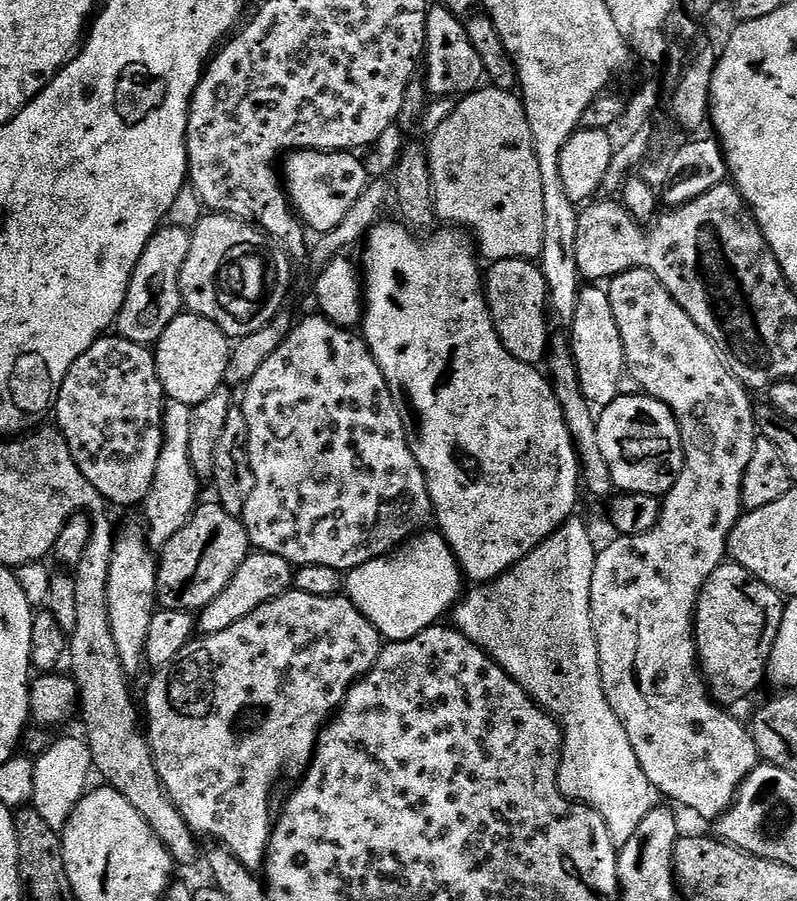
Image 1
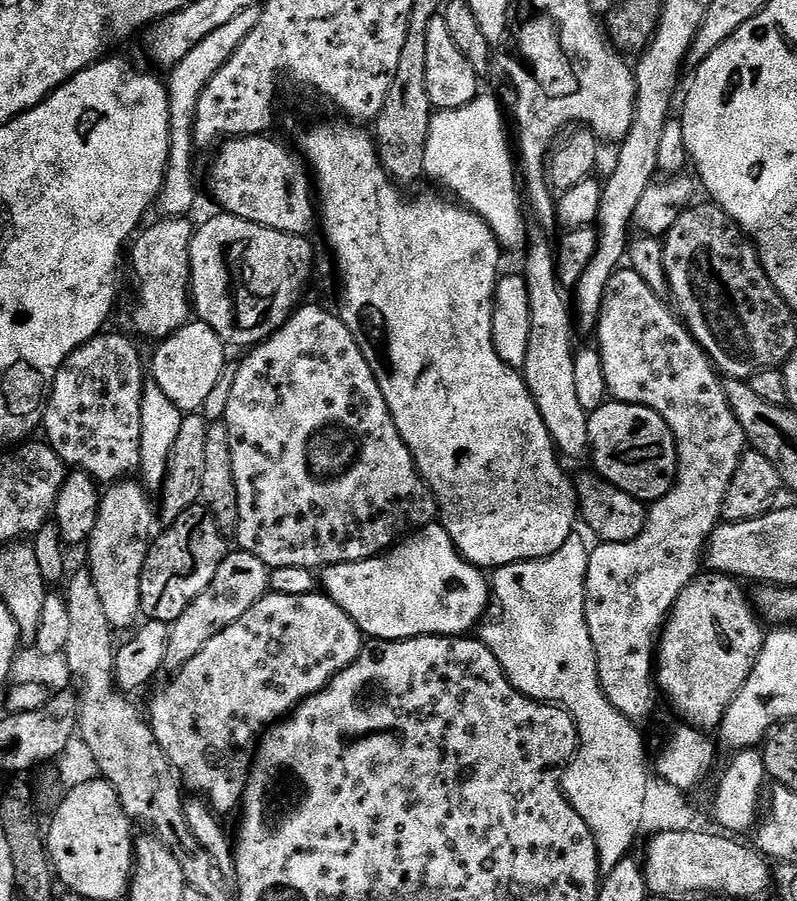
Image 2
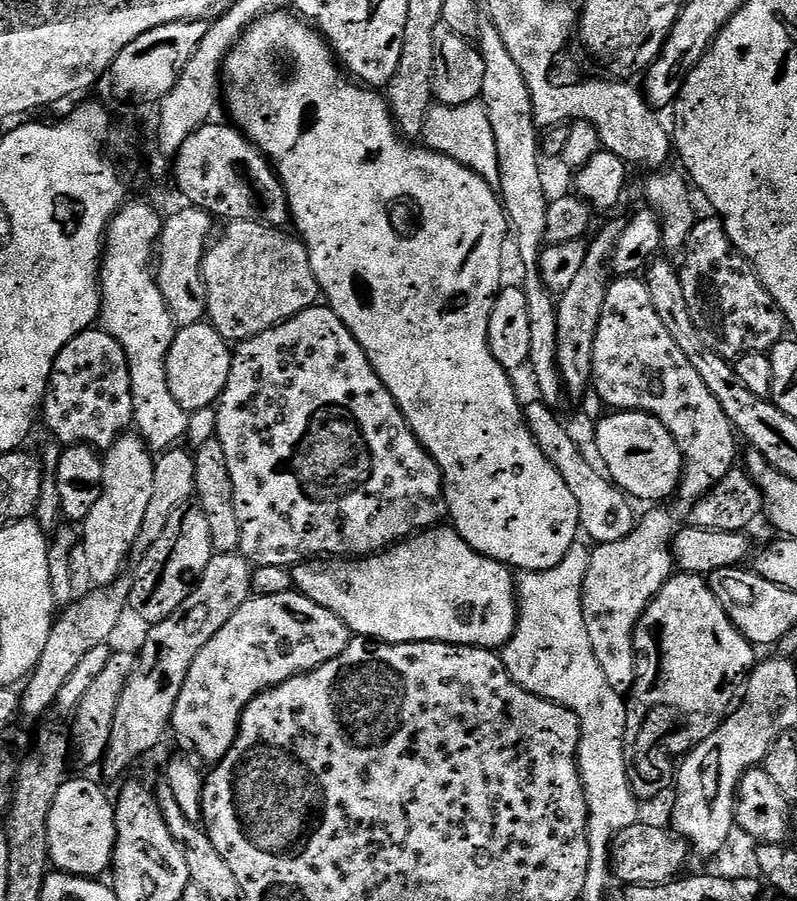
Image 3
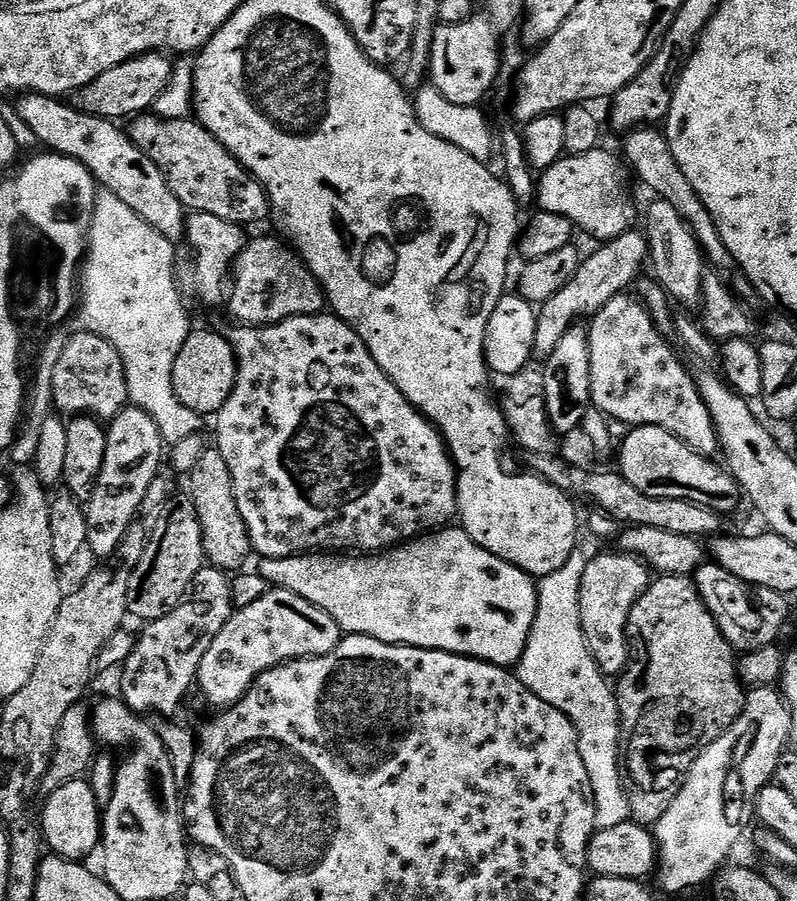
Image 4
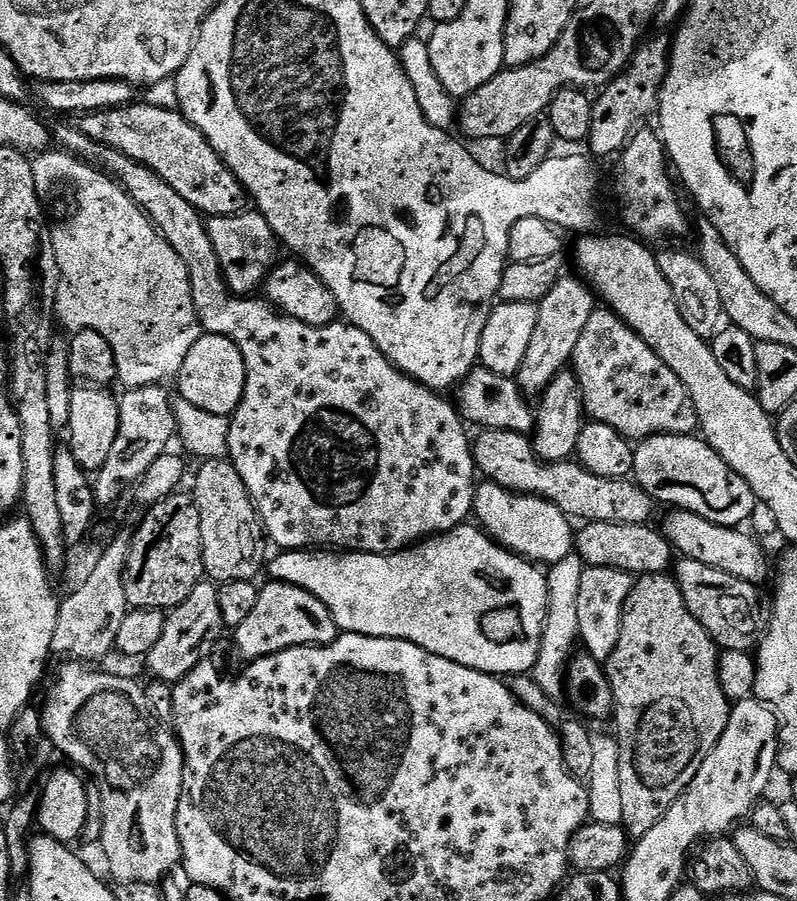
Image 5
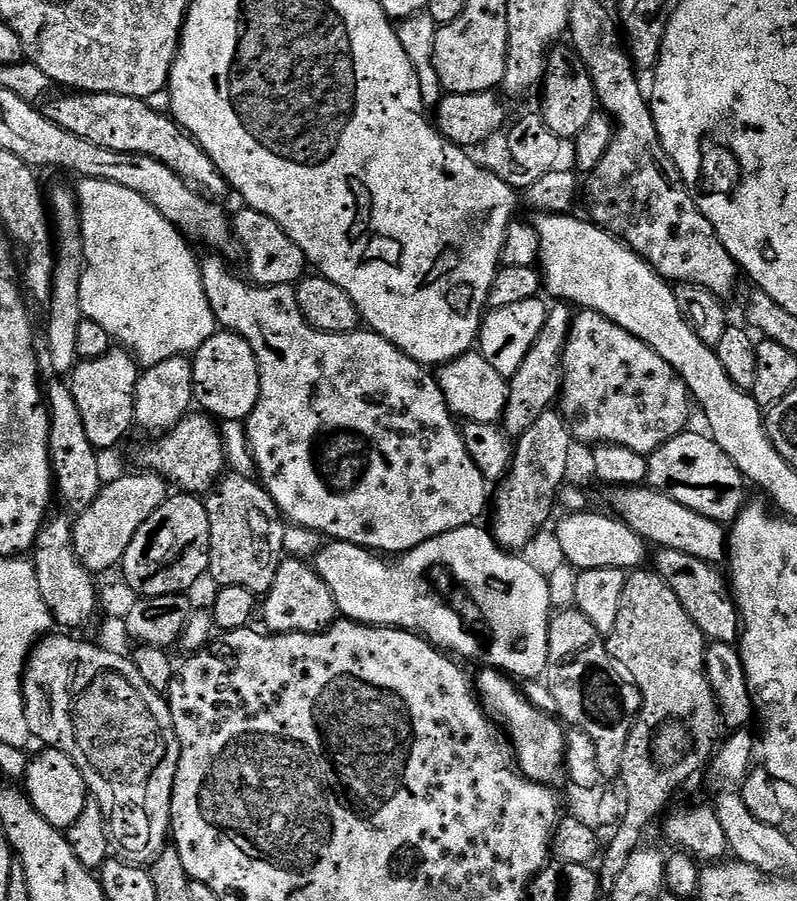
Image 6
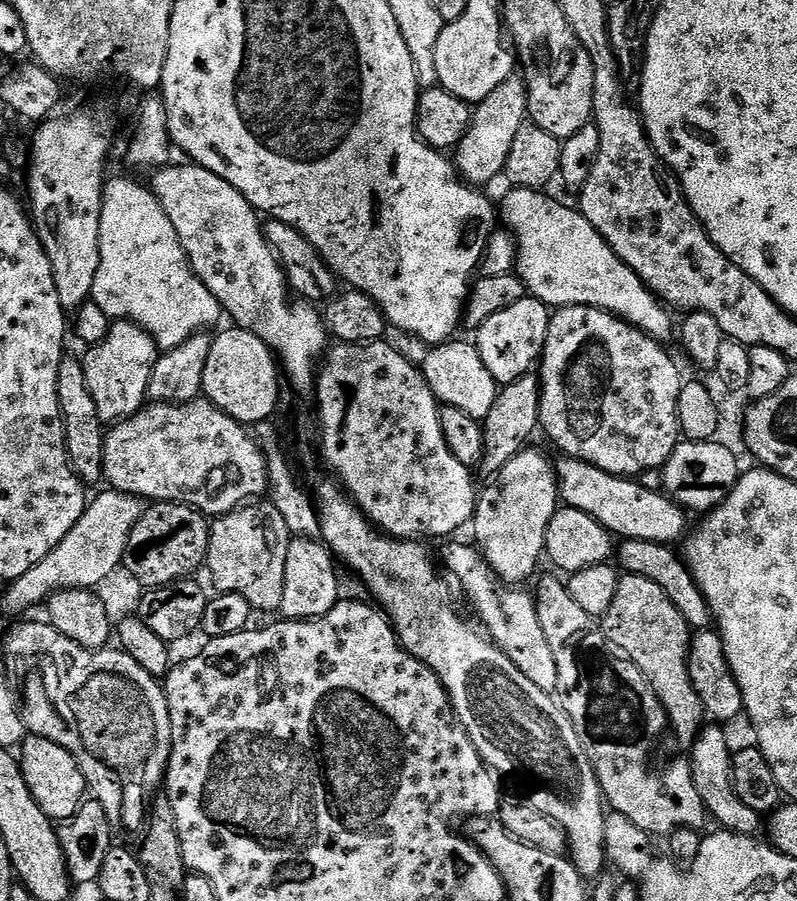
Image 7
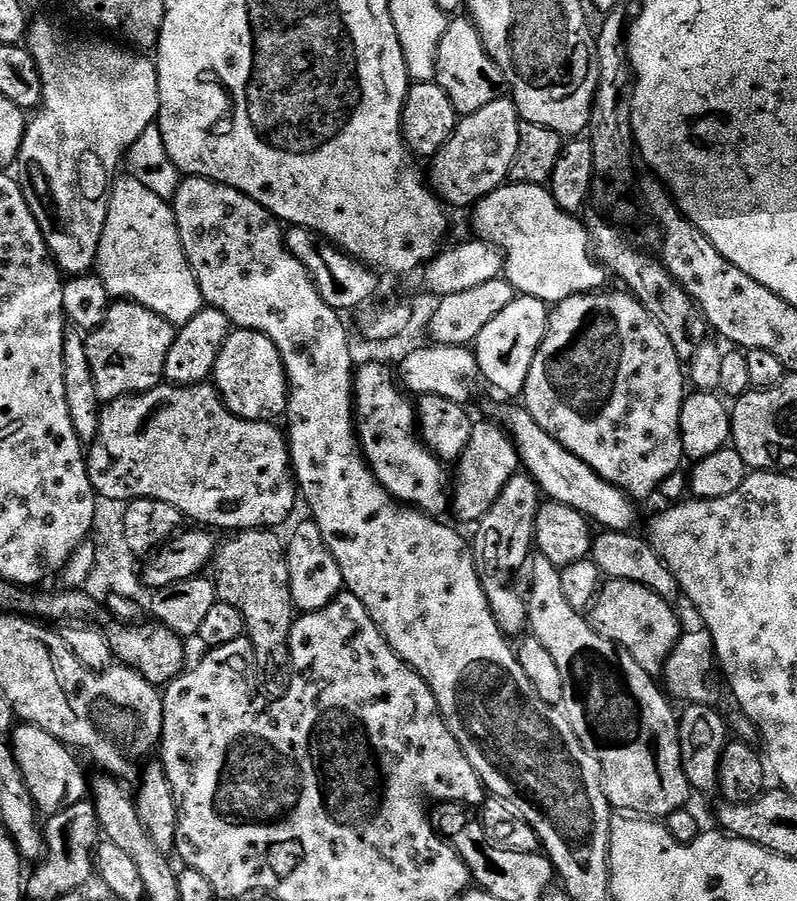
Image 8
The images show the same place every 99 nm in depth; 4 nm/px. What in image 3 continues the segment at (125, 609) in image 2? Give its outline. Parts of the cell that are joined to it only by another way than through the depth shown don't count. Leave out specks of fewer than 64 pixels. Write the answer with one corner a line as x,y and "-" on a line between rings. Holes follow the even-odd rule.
125,434
103,453
104,485
102,498
94,505
94,510
82,521
82,558
90,564
93,585
107,586
119,580
125,571
124,563
129,563
138,534
142,530
142,522
146,519
146,510
150,507
150,498
154,494
154,470
157,457
147,441
139,434

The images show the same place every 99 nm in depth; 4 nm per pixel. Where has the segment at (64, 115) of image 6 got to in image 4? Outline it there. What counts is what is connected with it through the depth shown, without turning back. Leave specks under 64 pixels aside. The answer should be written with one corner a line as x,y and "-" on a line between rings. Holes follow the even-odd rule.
141,114
131,124
132,140
162,170
166,182
170,182
170,190
178,194
189,213
214,214
214,218
241,226
269,219
266,189
203,124
192,118
165,120
155,114

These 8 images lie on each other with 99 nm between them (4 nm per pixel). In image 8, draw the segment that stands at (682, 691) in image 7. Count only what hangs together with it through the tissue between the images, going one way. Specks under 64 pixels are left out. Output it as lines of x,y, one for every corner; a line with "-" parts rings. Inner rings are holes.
608,580
591,606
590,623
595,632
602,634
602,638
627,650
642,670
656,678
663,673
668,655
674,650
682,631
680,620
672,608
675,607
669,601
638,582

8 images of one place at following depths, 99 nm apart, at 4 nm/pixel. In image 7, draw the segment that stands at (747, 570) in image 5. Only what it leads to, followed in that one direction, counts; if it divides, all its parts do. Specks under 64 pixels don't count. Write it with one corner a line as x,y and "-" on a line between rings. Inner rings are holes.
561,455
559,459
555,461
555,466
561,501
567,507
590,514
590,518
597,520
613,537
653,540
669,546
685,539
689,531
688,520
684,517
687,516
685,509
669,499
663,491
643,488
635,479
598,470
598,466
576,460
572,456

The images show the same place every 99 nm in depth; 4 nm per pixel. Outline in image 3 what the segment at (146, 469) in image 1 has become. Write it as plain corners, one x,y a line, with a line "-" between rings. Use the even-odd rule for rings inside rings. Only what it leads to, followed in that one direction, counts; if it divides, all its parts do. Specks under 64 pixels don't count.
89,330
78,334
58,354
52,367
52,377
48,383
48,395
42,408
42,420
48,423
55,439
61,445
89,444
97,450
107,450
112,447
120,436
125,435
133,427
134,394
130,378
130,366
126,358
126,350
108,332

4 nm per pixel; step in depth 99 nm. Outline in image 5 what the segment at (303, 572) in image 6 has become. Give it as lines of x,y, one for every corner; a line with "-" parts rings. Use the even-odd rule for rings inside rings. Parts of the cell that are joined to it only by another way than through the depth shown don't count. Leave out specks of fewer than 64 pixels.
268,582
258,594
258,603
254,610
234,630
236,648
240,651
241,661
251,662
278,654
287,648
297,648
307,644
332,644
338,635
338,629
330,610
314,594
299,588
297,584
278,584

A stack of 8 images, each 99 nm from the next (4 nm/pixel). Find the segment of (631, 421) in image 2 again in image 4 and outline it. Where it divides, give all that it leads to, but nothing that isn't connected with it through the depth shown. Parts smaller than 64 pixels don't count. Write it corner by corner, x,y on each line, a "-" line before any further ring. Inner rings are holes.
649,424
633,427
629,432
632,433
620,448
618,468
630,486
638,486
642,494
650,494
654,498
693,500
695,504
702,504
721,514
734,511
736,503
742,500
740,484
723,463
715,464
715,459
695,452
673,432

